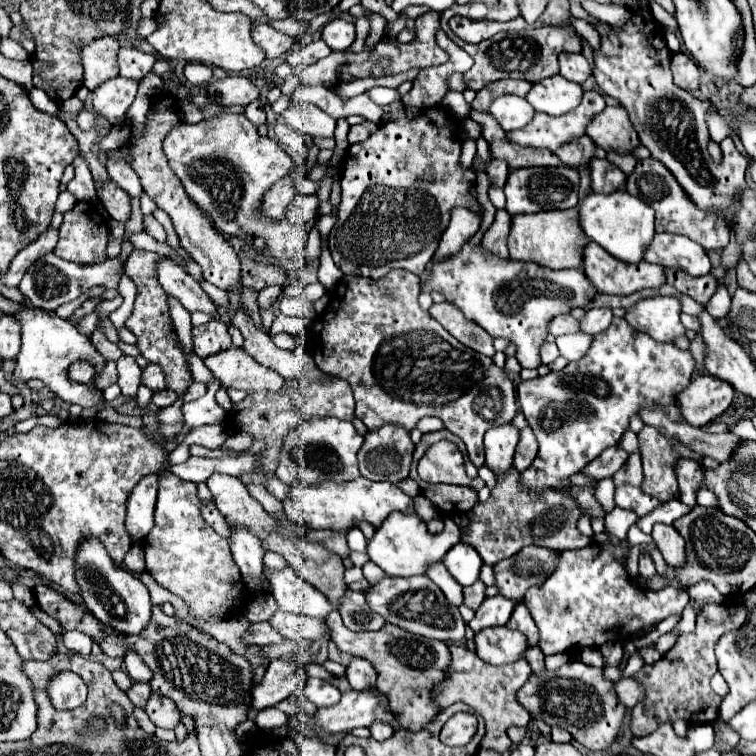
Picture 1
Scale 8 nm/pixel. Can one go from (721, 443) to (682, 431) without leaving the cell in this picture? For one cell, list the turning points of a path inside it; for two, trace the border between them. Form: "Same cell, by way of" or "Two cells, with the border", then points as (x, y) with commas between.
Same cell, by way of (702, 438)

